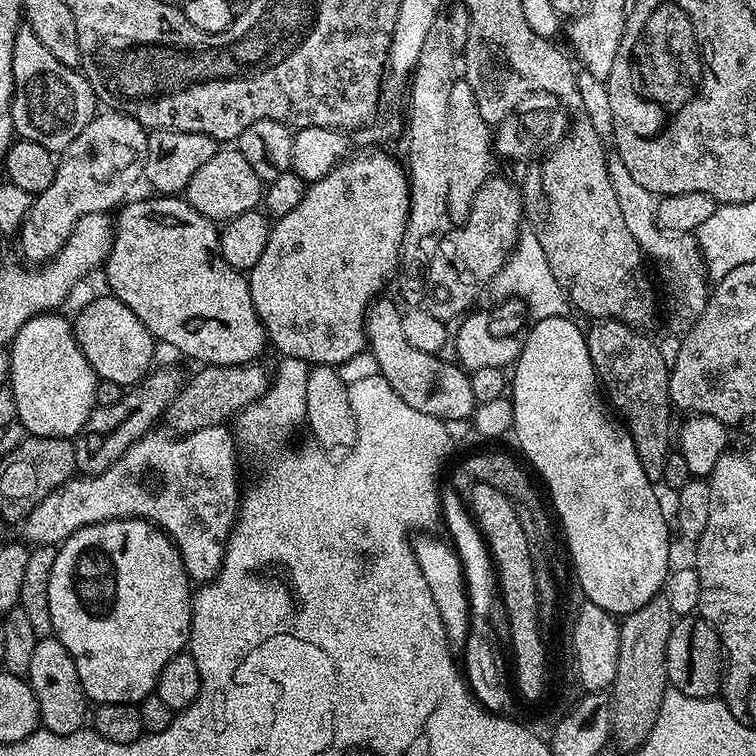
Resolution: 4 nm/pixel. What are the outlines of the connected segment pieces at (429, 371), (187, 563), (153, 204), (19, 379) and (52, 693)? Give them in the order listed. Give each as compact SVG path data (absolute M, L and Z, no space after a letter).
M384 299L372 301L368 307L368 317L364 320L366 348L377 359L379 375L384 376L386 382L394 386L398 398L414 406L414 410L422 410L422 414L430 414L445 422L467 421L477 406L469 373L459 363L451 359L443 360L443 355L423 352L410 346L410 342L406 342L406 330L402 330L404 317L401 309L396 309L394 301Z
M227 427L207 428L183 433L179 438L167 431L152 430L134 442L109 469L97 476L77 475L58 486L22 521L23 539L29 545L61 545L70 534L107 520L149 520L160 528L176 544L189 577L196 582L213 580L224 561L224 549L228 535L236 525L236 513L240 511L240 476L236 473L236 448L238 441Z
M179 195L149 197L149 200L129 199L115 213L112 248L102 265L102 272L108 275L107 291L142 318L142 326L150 330L153 340L169 344L174 351L197 360L197 365L228 367L257 363L264 348L269 347L268 335L254 310L247 275L230 267L217 251L220 246L217 225L198 214Z
M43 312L30 318L22 330L18 330L10 345L10 386L14 390L14 402L18 402L16 419L25 433L75 438L97 406L98 377L72 333L72 320L60 315Z
M55 635L37 639L34 654L30 657L30 674L26 679L34 690L34 698L38 698L43 728L54 734L74 734L85 727L90 716L90 701L82 690L78 666L74 666L70 650L66 650L66 646L62 646Z

